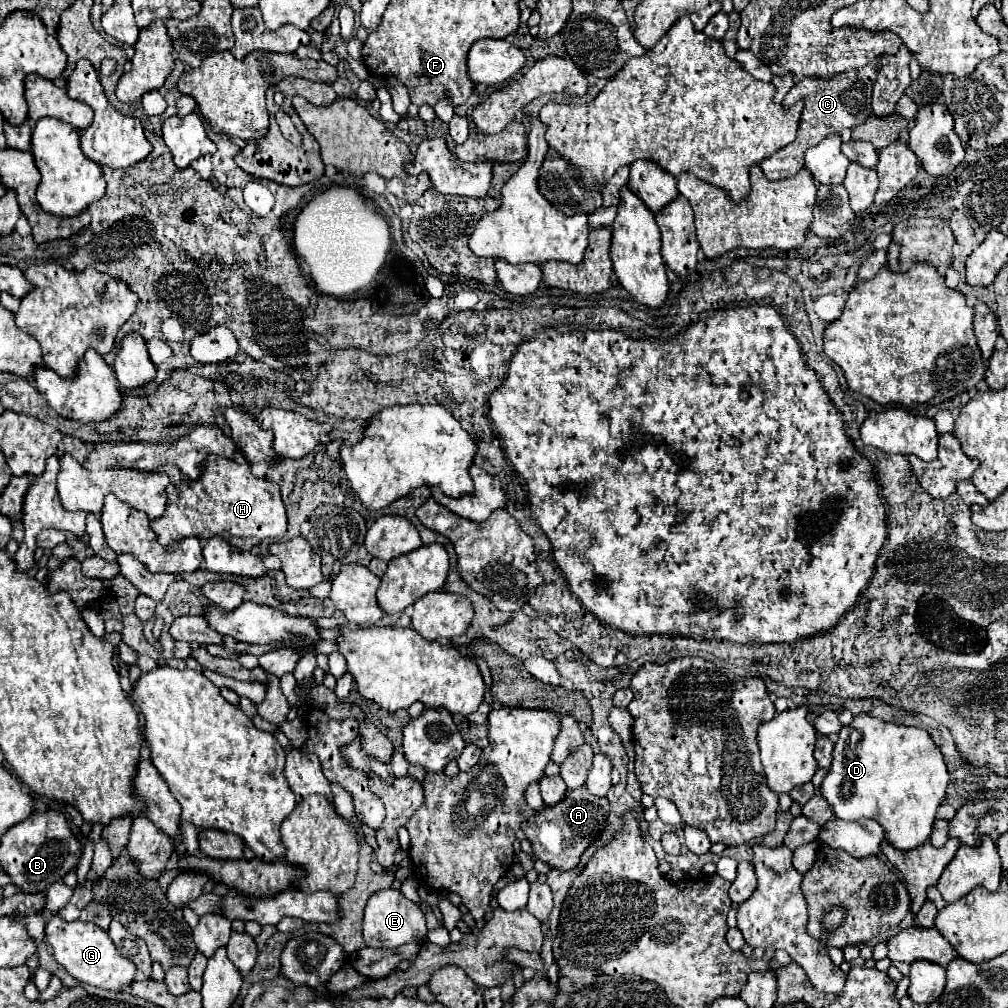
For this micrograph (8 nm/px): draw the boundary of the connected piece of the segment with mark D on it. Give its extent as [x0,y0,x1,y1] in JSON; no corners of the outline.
[821,714,949,850]

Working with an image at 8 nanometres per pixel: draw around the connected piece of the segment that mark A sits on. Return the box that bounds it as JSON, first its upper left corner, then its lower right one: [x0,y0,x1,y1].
[521,786,611,872]

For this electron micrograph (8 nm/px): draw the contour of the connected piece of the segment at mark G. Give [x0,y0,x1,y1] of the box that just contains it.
[45,914,135,990]

